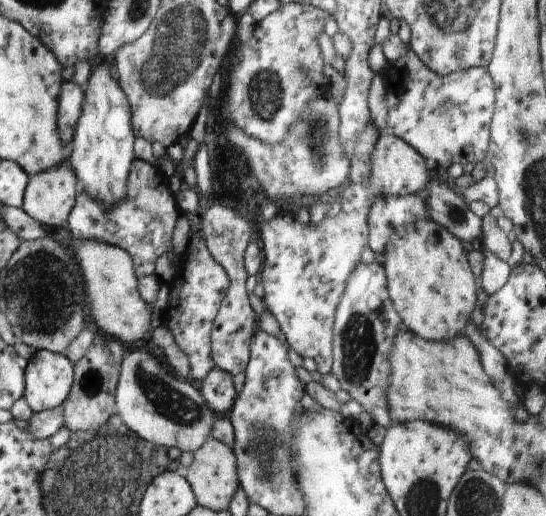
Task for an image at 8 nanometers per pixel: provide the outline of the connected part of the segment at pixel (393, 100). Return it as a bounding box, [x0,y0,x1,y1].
[380,48,495,171]

